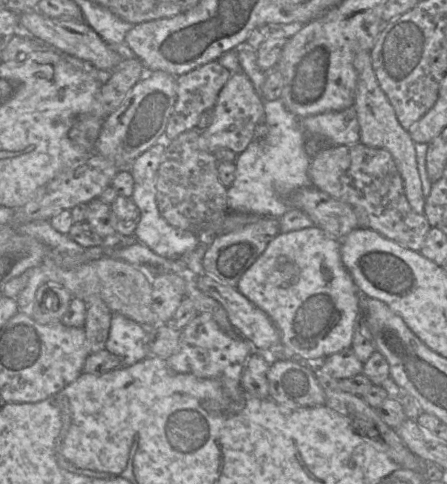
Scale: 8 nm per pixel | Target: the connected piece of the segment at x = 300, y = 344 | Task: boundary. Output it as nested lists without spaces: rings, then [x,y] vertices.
[[[313,225],[300,230],[279,233],[264,252],[245,271],[236,289],[263,310],[280,332],[281,348],[307,362],[317,364],[322,359],[352,347],[355,324],[360,314],[360,291],[341,259],[341,242]]]

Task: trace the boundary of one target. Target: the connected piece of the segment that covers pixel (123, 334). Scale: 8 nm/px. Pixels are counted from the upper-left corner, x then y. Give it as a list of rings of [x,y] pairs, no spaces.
[[[114,313],[105,349],[120,358],[121,367],[132,366],[149,356],[148,328]]]

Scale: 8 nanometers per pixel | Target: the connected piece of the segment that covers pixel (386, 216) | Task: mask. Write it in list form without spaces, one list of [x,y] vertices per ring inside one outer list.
[[[361,144],[326,146],[311,157],[308,174],[312,186],[349,204],[358,219],[358,228],[367,228],[412,251],[420,251],[431,226],[424,214],[416,213],[410,206],[402,177],[389,151]]]

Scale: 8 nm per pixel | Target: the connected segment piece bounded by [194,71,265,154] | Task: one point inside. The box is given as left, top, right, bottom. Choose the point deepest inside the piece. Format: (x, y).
(239, 109)

